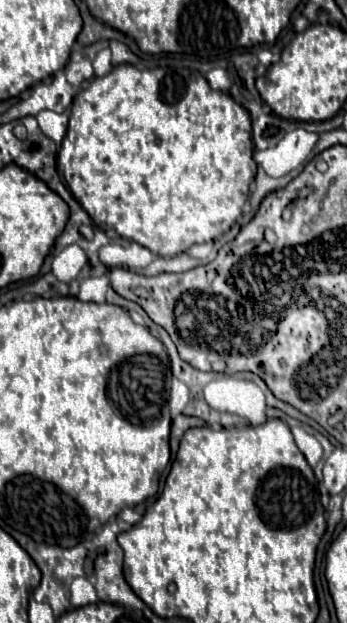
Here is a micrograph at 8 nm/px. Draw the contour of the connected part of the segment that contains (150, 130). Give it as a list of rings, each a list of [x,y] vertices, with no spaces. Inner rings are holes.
[[[123,64],[123,66],[115,66],[107,76],[97,78],[97,82],[91,84],[91,88],[83,90],[81,94],[75,96],[73,106],[71,106],[71,116],[69,116],[69,128],[67,134],[61,142],[59,154],[57,154],[57,168],[61,172],[61,176],[65,178],[69,190],[73,192],[73,196],[81,202],[81,206],[85,208],[85,212],[93,218],[93,222],[99,228],[107,228],[107,220],[115,222],[113,228],[119,236],[135,240],[137,244],[149,248],[153,254],[157,256],[175,256],[179,252],[185,252],[189,246],[199,244],[199,242],[207,242],[207,240],[215,240],[219,238],[223,232],[227,232],[235,220],[241,216],[243,204],[249,198],[249,186],[251,180],[255,176],[257,164],[253,160],[253,140],[251,140],[251,116],[245,108],[241,108],[235,100],[231,100],[231,96],[219,92],[219,90],[211,90],[211,86],[207,84],[206,78],[201,74],[165,74],[162,68],[155,69],[138,69],[131,64]],[[175,76],[177,76],[177,84],[181,80],[181,86],[185,84],[185,92],[177,92],[177,84],[175,84]]]

